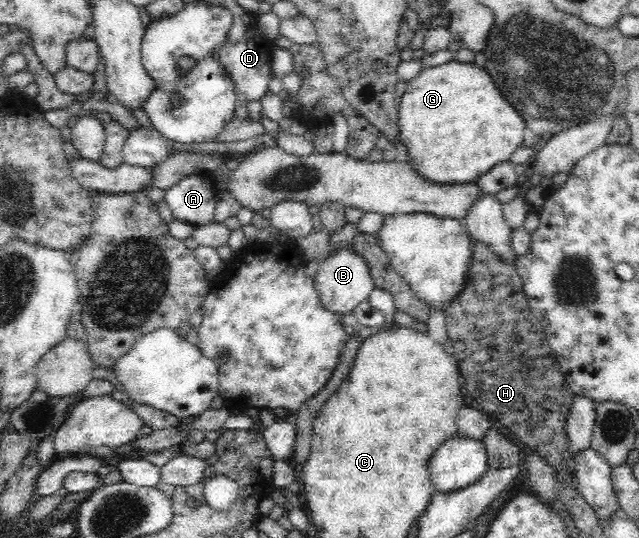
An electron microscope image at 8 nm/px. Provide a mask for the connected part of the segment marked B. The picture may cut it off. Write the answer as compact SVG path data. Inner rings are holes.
M351 247L330 253L326 259L319 262L317 272L313 278L313 283L318 291L321 306L340 316L352 311L362 301L368 300L368 296L375 289L366 261L356 255Z

